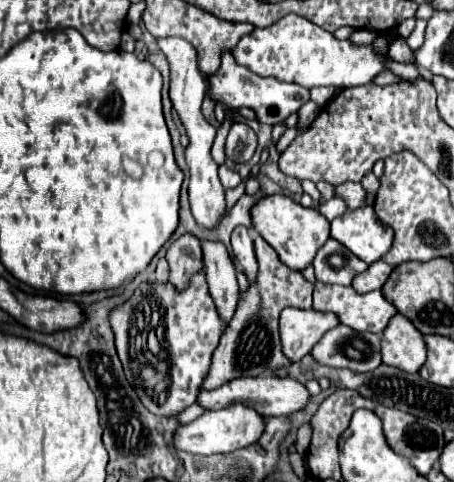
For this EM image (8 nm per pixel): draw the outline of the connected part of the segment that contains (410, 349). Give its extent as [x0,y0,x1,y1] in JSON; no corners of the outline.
[382,314,426,374]

